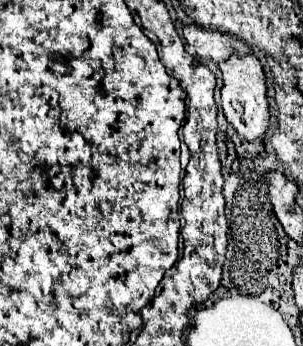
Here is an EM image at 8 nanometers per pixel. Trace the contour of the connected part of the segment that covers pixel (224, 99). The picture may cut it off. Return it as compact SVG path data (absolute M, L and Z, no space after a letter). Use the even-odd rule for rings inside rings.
M231 56L231 60L219 64L223 72L223 88L221 88L221 108L227 122L239 132L241 138L253 142L263 138L267 128L271 126L271 112L267 102L267 86L265 86L265 72L255 56L239 58Z

